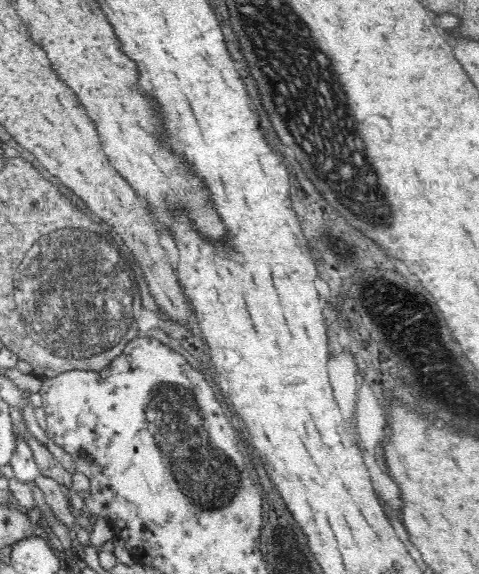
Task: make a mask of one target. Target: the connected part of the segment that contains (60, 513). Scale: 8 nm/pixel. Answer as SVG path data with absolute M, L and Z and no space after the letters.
M41 475L34 480L33 486L40 488L48 507L55 513L55 516L75 534L75 539L79 541L78 546L80 550L83 551L86 549L90 543L90 534L77 521L78 518L71 514L67 502L68 495L66 489L62 485L58 485L58 482L52 480L52 478Z

